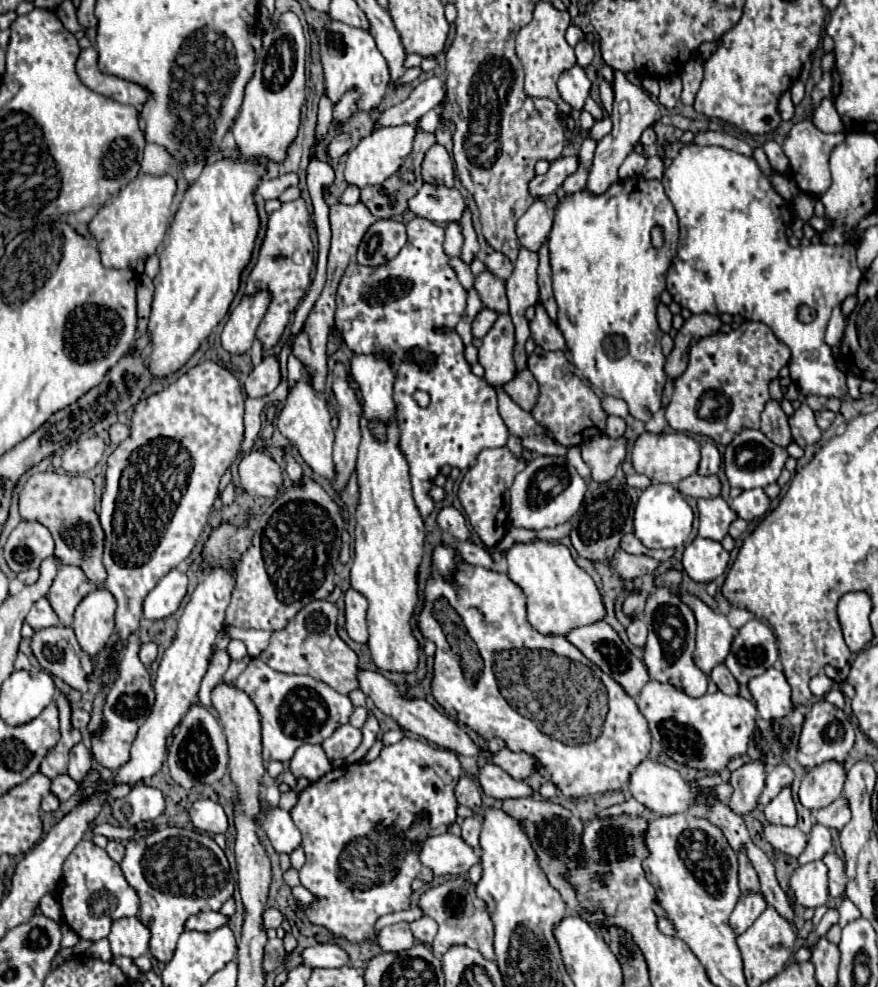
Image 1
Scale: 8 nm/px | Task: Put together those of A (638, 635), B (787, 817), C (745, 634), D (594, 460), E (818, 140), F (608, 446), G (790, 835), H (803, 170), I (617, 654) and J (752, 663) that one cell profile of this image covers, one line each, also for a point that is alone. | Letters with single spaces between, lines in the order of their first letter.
A
B
C J
D F
E H
G
I

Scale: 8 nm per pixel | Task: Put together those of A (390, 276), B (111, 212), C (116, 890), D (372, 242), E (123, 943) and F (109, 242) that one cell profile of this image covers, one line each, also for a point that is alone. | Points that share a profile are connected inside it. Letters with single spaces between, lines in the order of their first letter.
A
B F
C
D
E

